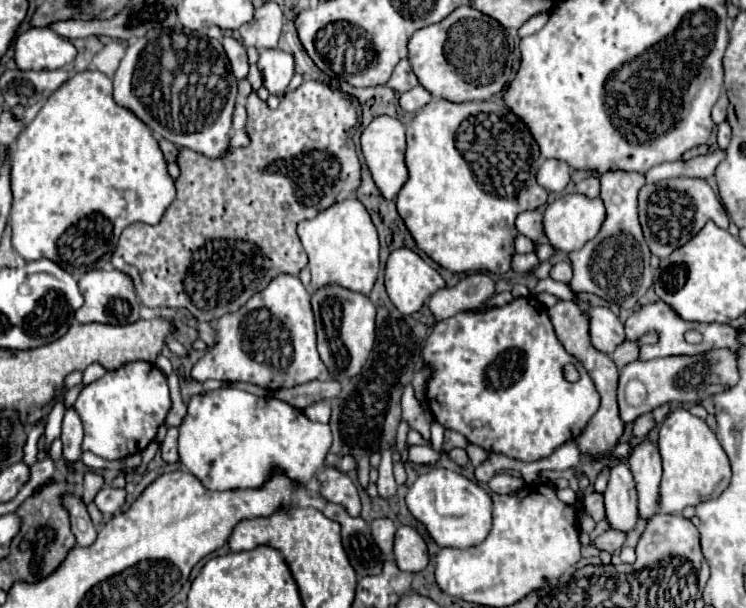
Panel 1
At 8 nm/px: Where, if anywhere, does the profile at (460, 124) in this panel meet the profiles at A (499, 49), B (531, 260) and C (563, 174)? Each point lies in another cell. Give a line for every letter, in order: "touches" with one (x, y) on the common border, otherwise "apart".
A: touches (460, 102)
B: touches (510, 260)
C: touches (538, 182)

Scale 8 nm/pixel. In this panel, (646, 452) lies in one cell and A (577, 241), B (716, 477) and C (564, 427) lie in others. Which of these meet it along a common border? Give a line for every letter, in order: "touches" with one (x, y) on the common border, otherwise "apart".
A: apart
B: touches (661, 475)
C: apart

